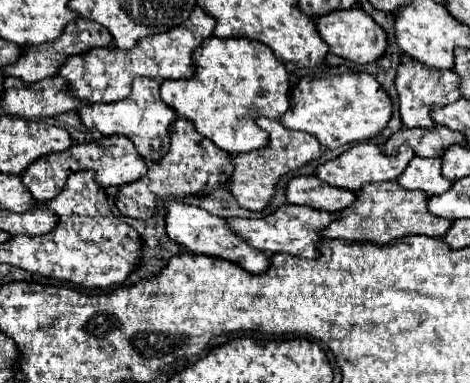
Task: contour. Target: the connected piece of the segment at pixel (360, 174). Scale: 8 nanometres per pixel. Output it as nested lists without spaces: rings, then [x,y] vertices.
[[[356,144],[352,146],[350,150],[346,150],[344,154],[340,154],[338,158],[318,166],[316,170],[316,176],[324,182],[330,182],[332,186],[338,186],[338,188],[346,188],[346,190],[360,190],[364,184],[370,184],[370,182],[384,182],[384,180],[396,180],[408,166],[408,162],[414,158],[414,152],[406,146],[400,148],[398,154],[394,156],[388,156],[382,152],[380,146],[374,146],[374,144]]]

